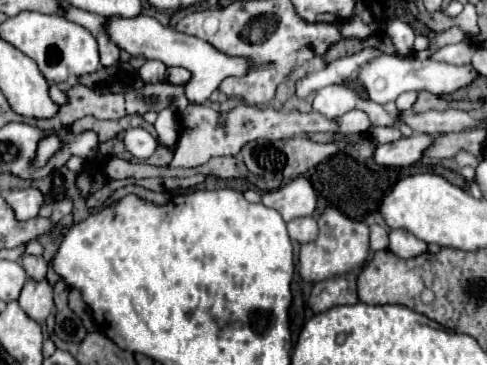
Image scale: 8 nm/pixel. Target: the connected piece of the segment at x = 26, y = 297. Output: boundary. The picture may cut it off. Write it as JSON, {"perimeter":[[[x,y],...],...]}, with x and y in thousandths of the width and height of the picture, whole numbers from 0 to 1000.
{"perimeter":[[[57,764],[45,786],[37,830],[70,879],[90,879],[111,841],[103,775],[94,764],[86,764],[86,770]]]}

